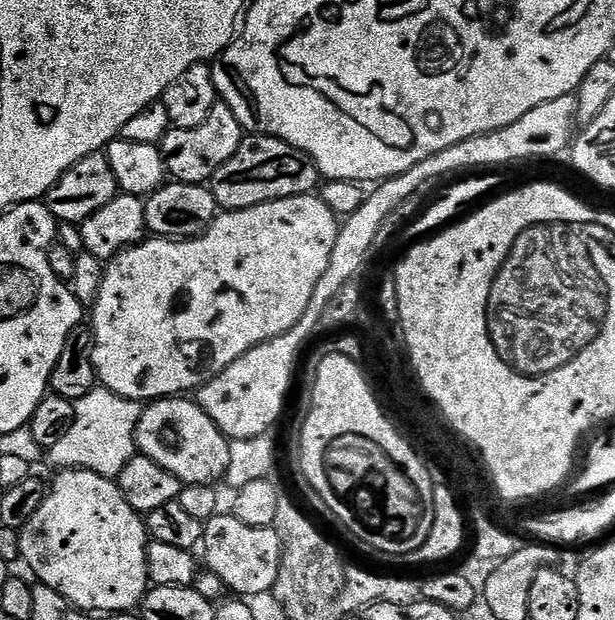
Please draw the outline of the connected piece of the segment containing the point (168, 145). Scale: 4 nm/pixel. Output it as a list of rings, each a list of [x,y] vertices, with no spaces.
[[[217,103],[199,127],[186,130],[170,128],[169,134],[161,140],[159,146],[168,176],[183,183],[208,183],[215,171],[219,171],[219,167],[223,167],[223,163],[227,163],[227,159],[231,159],[231,155],[239,151],[242,136],[243,130],[239,119],[235,119],[235,111],[231,111],[231,107],[223,103]]]

